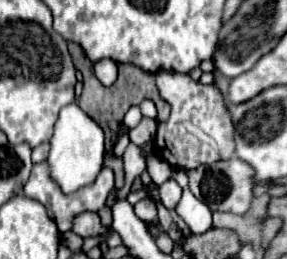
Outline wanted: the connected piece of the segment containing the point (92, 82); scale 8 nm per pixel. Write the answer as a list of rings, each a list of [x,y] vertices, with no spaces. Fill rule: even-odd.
[[[74,52],[74,62],[76,62],[76,68],[82,72],[82,84],[84,84],[84,90],[82,90],[82,96],[78,98],[78,104],[80,108],[104,130],[106,134],[106,154],[110,160],[110,168],[114,170],[114,176],[116,176],[116,188],[122,188],[124,186],[124,170],[120,166],[120,160],[116,160],[112,156],[112,148],[118,140],[118,128],[120,128],[120,122],[126,114],[126,110],[134,104],[140,104],[144,98],[152,98],[152,100],[158,100],[158,110],[160,110],[160,116],[168,116],[170,114],[170,106],[158,96],[158,90],[156,90],[156,84],[154,84],[154,74],[148,74],[148,72],[142,72],[140,68],[132,66],[132,64],[118,64],[118,80],[114,82],[114,86],[106,88],[100,84],[100,80],[96,78],[94,74],[94,68],[92,68],[92,62],[82,54],[82,52]]]

